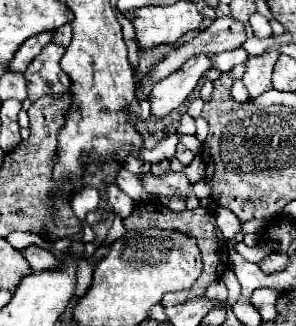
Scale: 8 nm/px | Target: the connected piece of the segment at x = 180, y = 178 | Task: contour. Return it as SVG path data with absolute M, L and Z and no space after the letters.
M168 169L162 175L154 175L152 171L148 171L148 173L140 175L140 183L150 195L164 195L164 197L186 195L186 207L188 209L196 209L200 205L200 199L196 199L192 195L190 181L186 179L184 173L176 173L176 171Z

